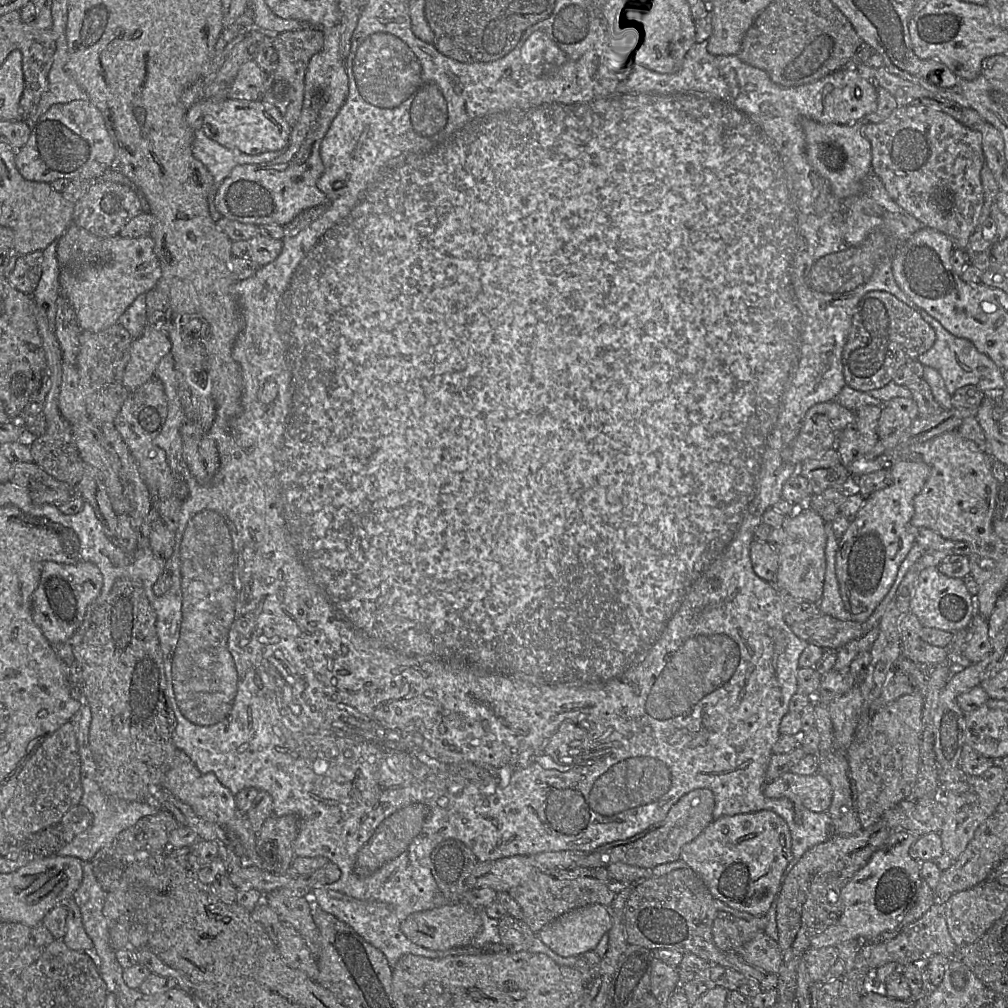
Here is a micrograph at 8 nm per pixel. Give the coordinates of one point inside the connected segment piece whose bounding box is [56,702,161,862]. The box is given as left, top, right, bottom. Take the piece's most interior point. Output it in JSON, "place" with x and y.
{"place":[111,815]}

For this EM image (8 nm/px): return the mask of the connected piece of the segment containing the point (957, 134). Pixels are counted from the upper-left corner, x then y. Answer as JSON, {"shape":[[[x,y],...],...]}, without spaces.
{"shape":[[[922,105],[898,106],[885,120],[877,123],[865,123],[862,127],[862,133],[871,145],[872,172],[881,179],[885,189],[893,201],[895,201],[905,212],[923,223],[925,227],[935,229],[948,236],[955,249],[965,251],[969,238],[978,222],[983,205],[983,190],[980,172],[985,162],[981,147],[981,133],[962,125],[953,117],[941,110]]]}

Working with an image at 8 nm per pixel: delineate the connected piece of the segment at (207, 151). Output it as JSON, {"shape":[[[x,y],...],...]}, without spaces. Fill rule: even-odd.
{"shape":[[[202,129],[194,131],[192,154],[205,165],[214,179],[213,186],[208,194],[208,208],[211,218],[215,223],[222,218],[222,215],[216,209],[214,199],[219,187],[229,176],[232,169],[244,164],[264,164],[273,162],[281,153],[282,151],[272,151],[257,155],[248,155],[220,145],[208,138]]]}

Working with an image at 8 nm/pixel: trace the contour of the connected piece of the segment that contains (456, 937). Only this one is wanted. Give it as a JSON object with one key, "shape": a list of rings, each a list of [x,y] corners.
{"shape":[[[468,903],[447,904],[430,910],[415,912],[401,923],[401,931],[412,942],[431,950],[446,950],[472,944],[481,932],[483,921],[479,908]]]}

